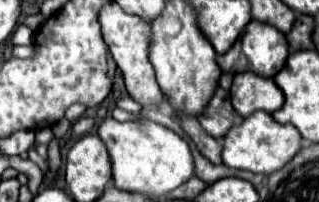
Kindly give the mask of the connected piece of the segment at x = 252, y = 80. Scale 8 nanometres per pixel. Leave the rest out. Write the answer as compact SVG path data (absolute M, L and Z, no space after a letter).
M236 74L230 88L232 106L240 116L250 116L254 110L274 112L282 108L284 94L278 90L272 78L262 78L258 74Z

